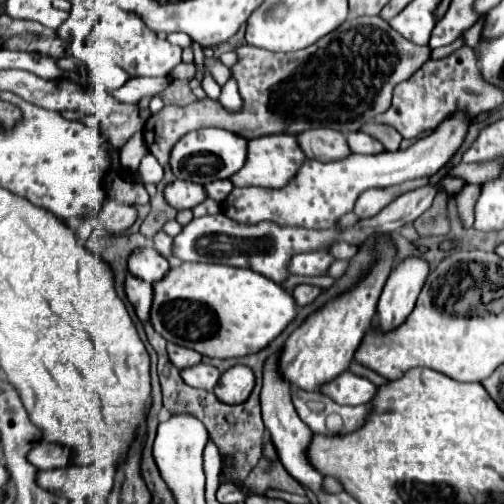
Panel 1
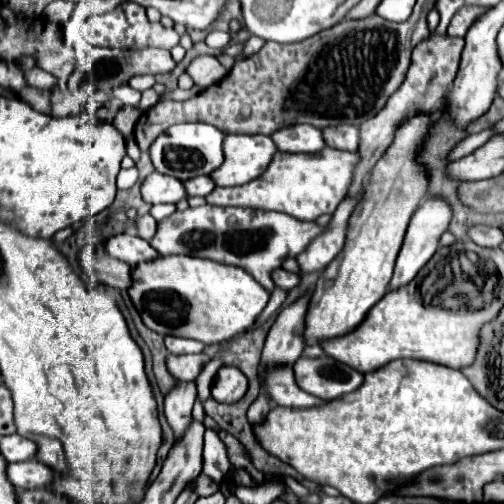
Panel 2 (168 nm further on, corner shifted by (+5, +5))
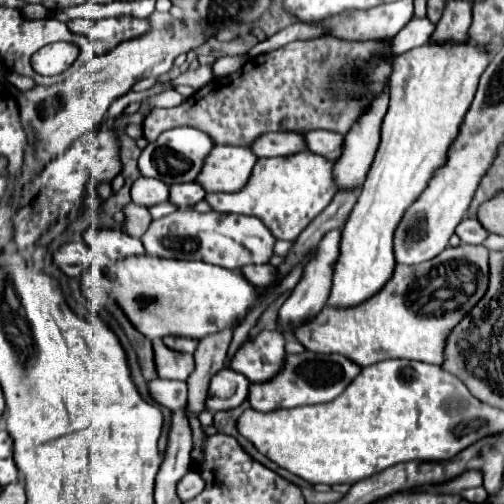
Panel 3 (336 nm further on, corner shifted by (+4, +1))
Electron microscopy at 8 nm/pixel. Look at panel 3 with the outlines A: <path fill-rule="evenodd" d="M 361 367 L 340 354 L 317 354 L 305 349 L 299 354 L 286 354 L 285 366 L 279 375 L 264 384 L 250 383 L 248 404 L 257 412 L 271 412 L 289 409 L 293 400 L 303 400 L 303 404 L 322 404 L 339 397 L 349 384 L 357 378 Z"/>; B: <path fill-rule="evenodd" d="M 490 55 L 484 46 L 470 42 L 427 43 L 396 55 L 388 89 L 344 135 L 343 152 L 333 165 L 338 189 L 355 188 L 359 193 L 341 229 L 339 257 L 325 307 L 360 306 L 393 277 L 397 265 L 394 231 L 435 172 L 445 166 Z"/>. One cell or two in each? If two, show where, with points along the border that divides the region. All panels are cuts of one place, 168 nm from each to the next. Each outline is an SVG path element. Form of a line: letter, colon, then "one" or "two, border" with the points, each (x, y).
A: one
B: two, border (387, 89), (389, 99), (380, 123), (380, 140), (359, 188)

